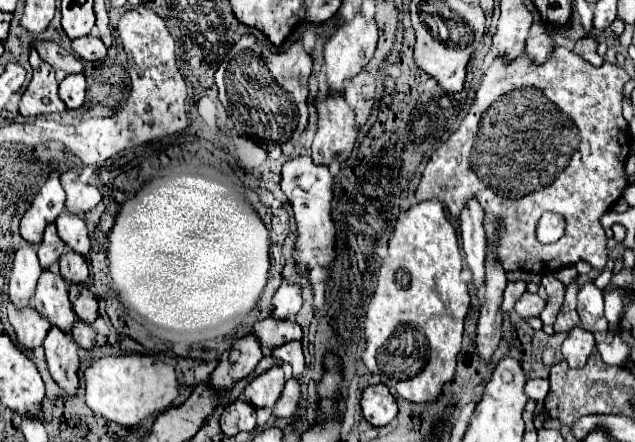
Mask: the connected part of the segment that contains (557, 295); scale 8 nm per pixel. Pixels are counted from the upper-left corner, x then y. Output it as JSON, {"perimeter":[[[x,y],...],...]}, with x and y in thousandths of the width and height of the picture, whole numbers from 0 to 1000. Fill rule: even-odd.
{"perimeter":[[[855,624],[855,652],[865,670],[855,706],[849,710],[858,738],[871,738],[874,733],[874,715],[887,688],[887,670],[890,670],[890,647],[874,629],[874,624]]]}

